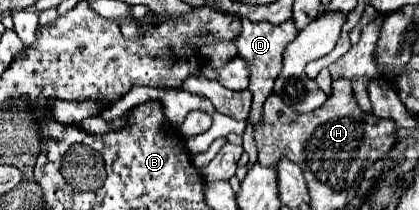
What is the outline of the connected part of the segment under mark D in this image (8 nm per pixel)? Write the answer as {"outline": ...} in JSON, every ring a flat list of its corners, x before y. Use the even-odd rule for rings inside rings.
{"outline":[[242,18,242,30,240,30,240,36,236,36,234,44,238,46,238,58,242,58,246,62,248,72,250,72,248,90,252,93,253,103,249,119,253,126,260,122,263,104,266,98,273,93,274,80,276,80,276,76,280,74,280,68,282,68,284,46,296,38,296,32,298,30,294,28,292,20,288,20,280,26,272,26,268,22,250,22,248,18]]}

